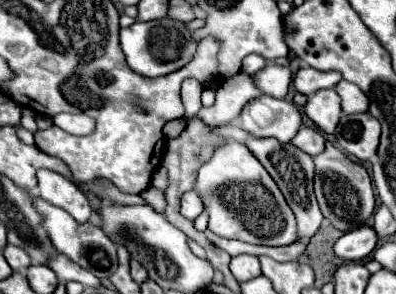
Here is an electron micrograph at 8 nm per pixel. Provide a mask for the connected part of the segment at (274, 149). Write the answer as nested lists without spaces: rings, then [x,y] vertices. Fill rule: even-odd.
[[[245,140],[247,148],[253,152],[253,156],[265,166],[265,170],[271,174],[279,190],[283,192],[289,208],[293,210],[297,218],[297,234],[299,238],[311,238],[323,220],[317,200],[313,196],[313,158],[305,156],[305,152],[297,152],[293,144],[277,144],[277,140]]]

